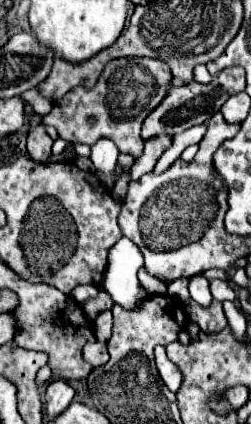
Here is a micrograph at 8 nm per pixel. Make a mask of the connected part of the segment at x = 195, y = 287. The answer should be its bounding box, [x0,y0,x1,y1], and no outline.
[189,277,213,307]

